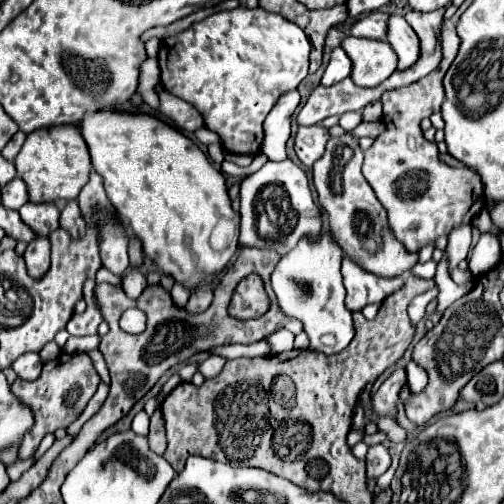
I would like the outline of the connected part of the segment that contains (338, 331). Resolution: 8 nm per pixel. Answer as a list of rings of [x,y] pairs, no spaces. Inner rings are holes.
[[[325,231],[323,239],[317,239],[315,243],[303,239],[303,243],[295,247],[295,251],[281,257],[271,277],[271,285],[283,313],[303,321],[305,333],[311,339],[311,349],[321,351],[325,355],[343,351],[355,335],[351,311],[347,311],[345,307],[341,259],[341,247],[331,239],[329,231]]]

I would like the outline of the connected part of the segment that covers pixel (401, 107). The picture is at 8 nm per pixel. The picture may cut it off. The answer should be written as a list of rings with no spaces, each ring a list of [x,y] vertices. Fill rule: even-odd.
[[[461,5],[457,13],[441,25],[443,59],[439,67],[427,77],[407,87],[387,91],[381,97],[385,133],[381,133],[375,143],[365,151],[363,177],[373,187],[381,205],[387,209],[389,229],[412,253],[418,252],[427,243],[433,243],[441,235],[449,235],[453,227],[471,224],[485,206],[481,177],[467,167],[455,169],[445,165],[439,159],[437,143],[427,141],[421,131],[421,119],[439,111],[445,99],[443,77],[459,49],[459,37],[455,27],[463,11],[465,7]]]

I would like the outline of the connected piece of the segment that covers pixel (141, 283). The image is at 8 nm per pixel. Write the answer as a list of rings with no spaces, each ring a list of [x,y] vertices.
[[[137,269],[127,271],[127,275],[123,277],[123,291],[135,299],[143,293],[143,289],[145,289],[145,275],[139,273]]]

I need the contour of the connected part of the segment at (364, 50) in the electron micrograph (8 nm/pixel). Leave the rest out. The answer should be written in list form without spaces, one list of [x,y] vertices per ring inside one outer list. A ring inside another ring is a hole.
[[[345,37],[341,47],[353,63],[351,79],[359,87],[377,87],[397,69],[395,51],[385,41]]]

